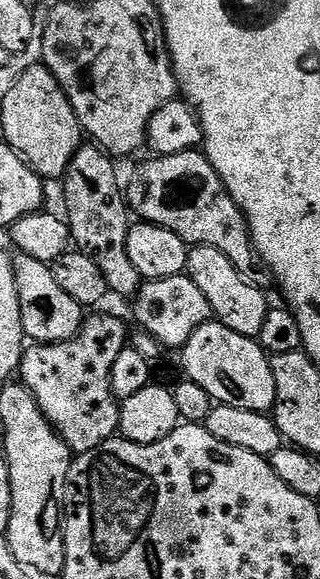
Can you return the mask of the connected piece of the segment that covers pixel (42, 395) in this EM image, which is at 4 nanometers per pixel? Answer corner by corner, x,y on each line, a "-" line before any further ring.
88,315
73,338
56,344
32,343
24,351
19,363
18,379
29,390
29,394
33,394
41,414
45,414
47,421
54,426
56,434
71,448
72,453
97,450
97,446
105,441
116,439
120,401
115,399
111,390
111,374
113,362
117,362
117,354
121,354
128,344
127,328
117,317

